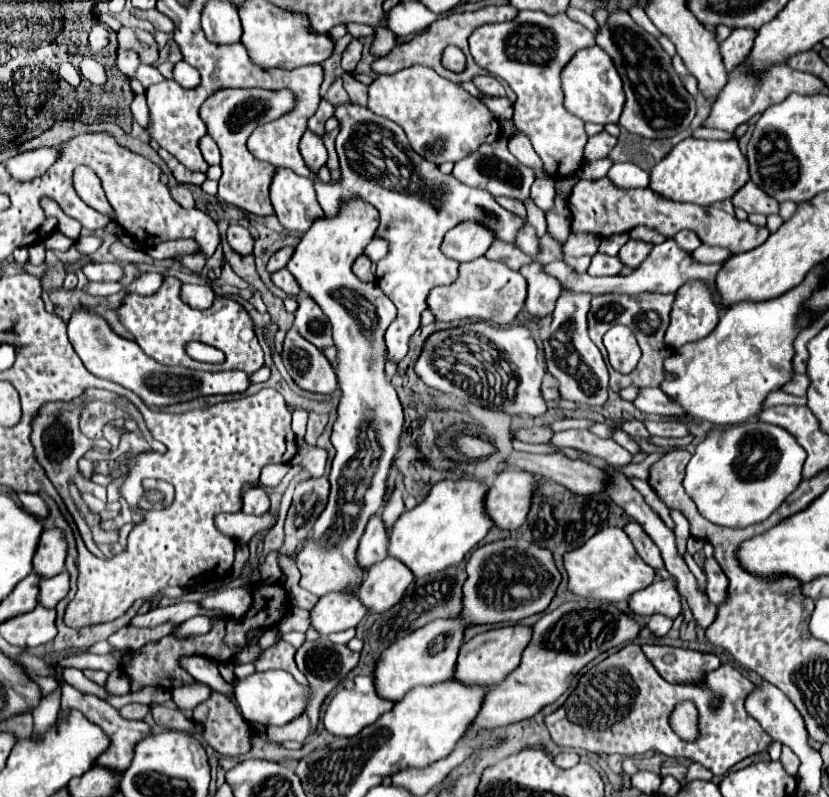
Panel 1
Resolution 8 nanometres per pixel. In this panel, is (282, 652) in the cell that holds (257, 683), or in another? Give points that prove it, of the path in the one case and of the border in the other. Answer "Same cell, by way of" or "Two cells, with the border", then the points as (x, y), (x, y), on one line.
Two cells, with the border (256, 672), (283, 670), (287, 673), (290, 673), (295, 678), (295, 681), (297, 681), (297, 683), (307, 685)

